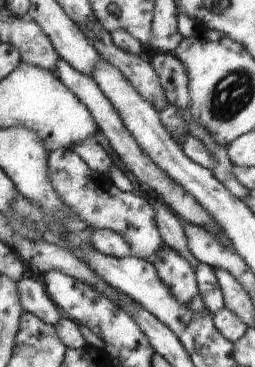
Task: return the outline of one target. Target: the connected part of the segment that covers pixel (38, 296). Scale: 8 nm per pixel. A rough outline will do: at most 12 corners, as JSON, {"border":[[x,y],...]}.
{"border":[[23,276],[23,308],[55,326],[63,317],[41,281]]}

